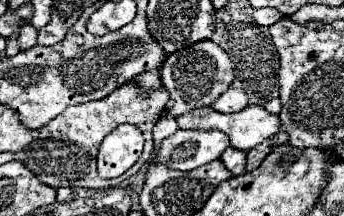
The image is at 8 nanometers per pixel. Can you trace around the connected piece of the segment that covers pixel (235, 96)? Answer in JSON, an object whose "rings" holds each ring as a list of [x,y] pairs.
{"rings":[[[230,88],[226,90],[214,104],[212,108],[218,110],[218,112],[238,112],[242,108],[248,106],[248,96],[244,90],[240,88]]]}

